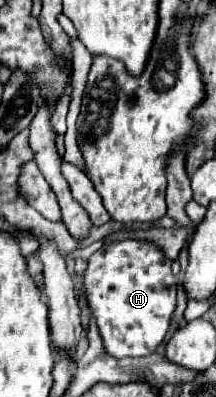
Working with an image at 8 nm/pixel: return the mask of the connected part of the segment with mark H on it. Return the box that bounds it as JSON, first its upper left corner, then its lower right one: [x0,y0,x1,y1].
[85,241,177,357]

